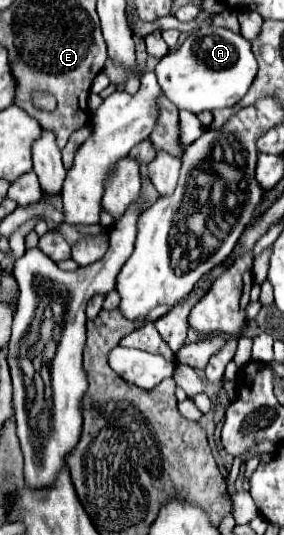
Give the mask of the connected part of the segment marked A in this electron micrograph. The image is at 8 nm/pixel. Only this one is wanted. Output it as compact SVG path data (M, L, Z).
M203 25L203 29L187 35L181 47L169 51L155 67L155 75L165 97L173 101L179 111L185 109L195 115L235 105L247 93L255 73L257 61L251 53L249 41L229 29L211 25Z

